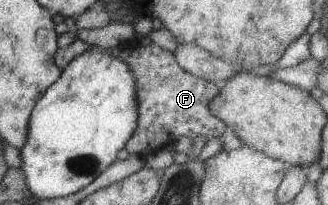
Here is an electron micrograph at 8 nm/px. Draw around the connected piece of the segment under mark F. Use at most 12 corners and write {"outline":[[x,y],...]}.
{"outline":[[160,46],[113,48],[137,86],[129,155],[221,137],[221,85]]}

